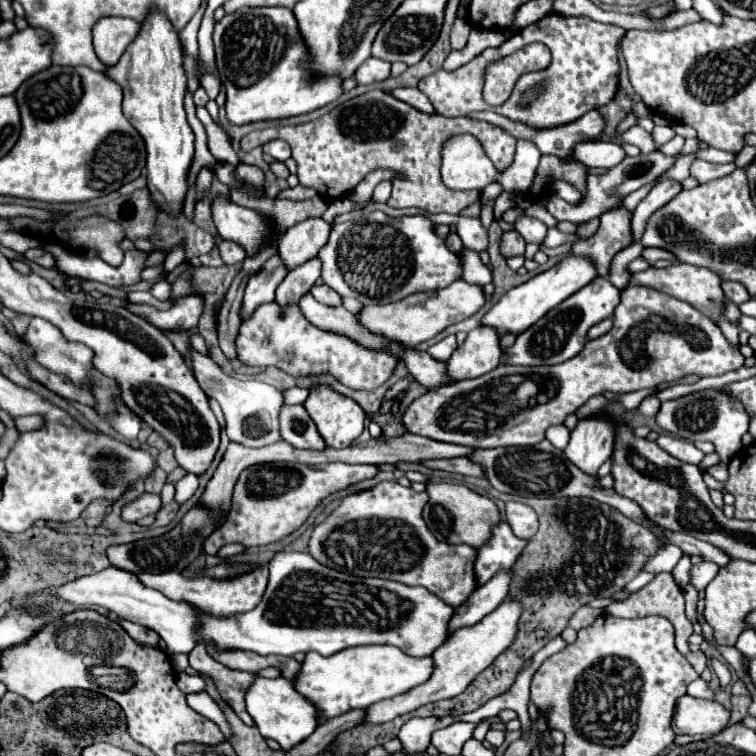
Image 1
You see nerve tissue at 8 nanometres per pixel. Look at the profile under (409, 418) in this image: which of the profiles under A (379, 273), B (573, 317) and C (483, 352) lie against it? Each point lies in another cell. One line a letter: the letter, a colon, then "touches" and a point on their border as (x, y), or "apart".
A: apart
B: touches (545, 364)
C: touches (477, 376)

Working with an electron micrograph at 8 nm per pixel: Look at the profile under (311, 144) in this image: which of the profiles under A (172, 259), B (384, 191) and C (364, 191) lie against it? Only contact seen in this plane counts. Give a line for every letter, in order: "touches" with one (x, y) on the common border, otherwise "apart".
A: apart
B: touches (390, 193)
C: touches (374, 170)

